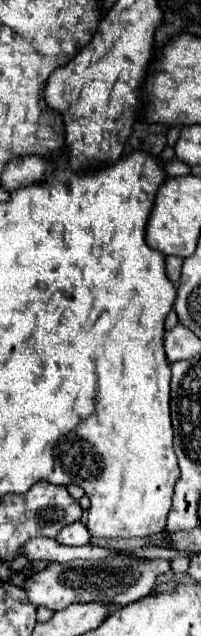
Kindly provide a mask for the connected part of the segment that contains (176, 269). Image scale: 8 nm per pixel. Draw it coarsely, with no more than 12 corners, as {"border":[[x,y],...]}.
{"border":[[179,257],[165,259],[165,273],[179,287],[181,263]]}

